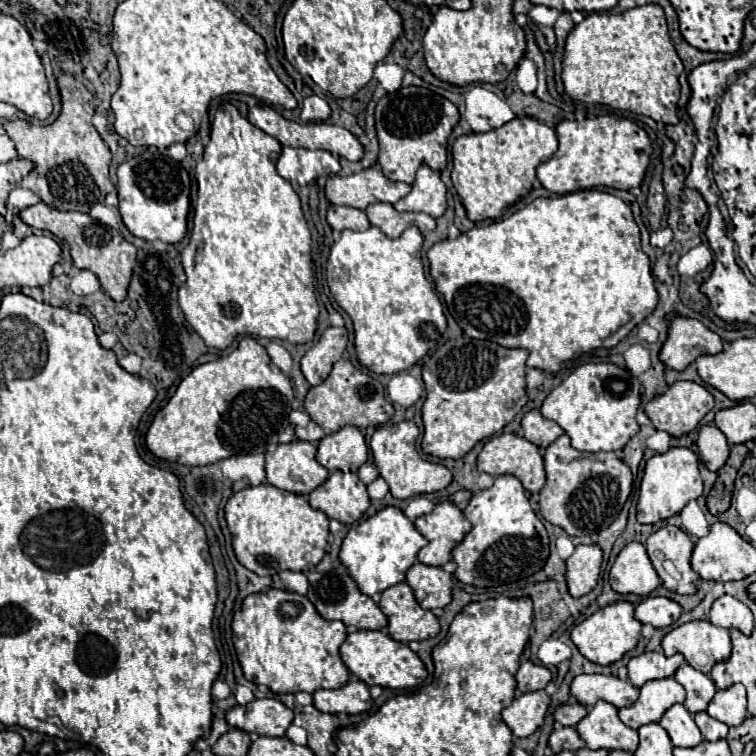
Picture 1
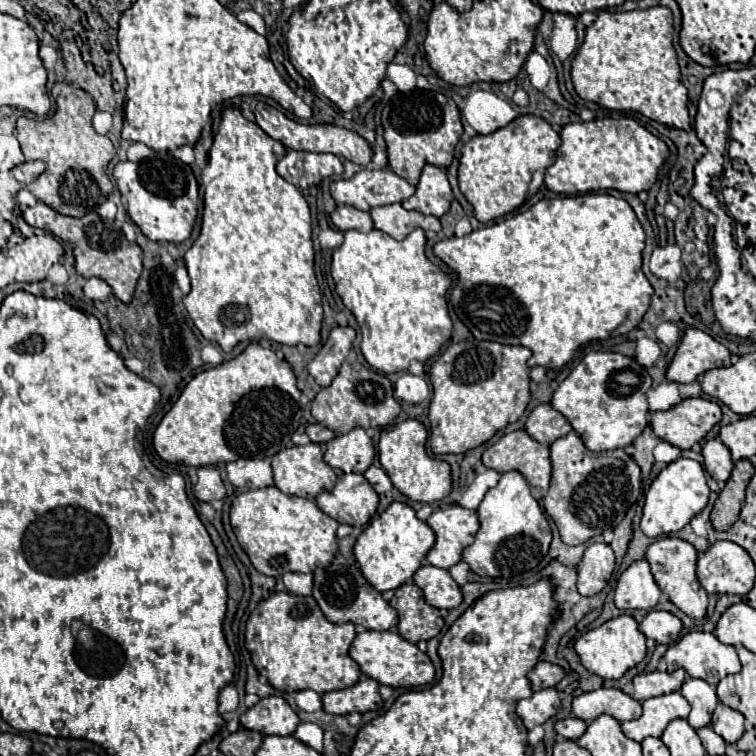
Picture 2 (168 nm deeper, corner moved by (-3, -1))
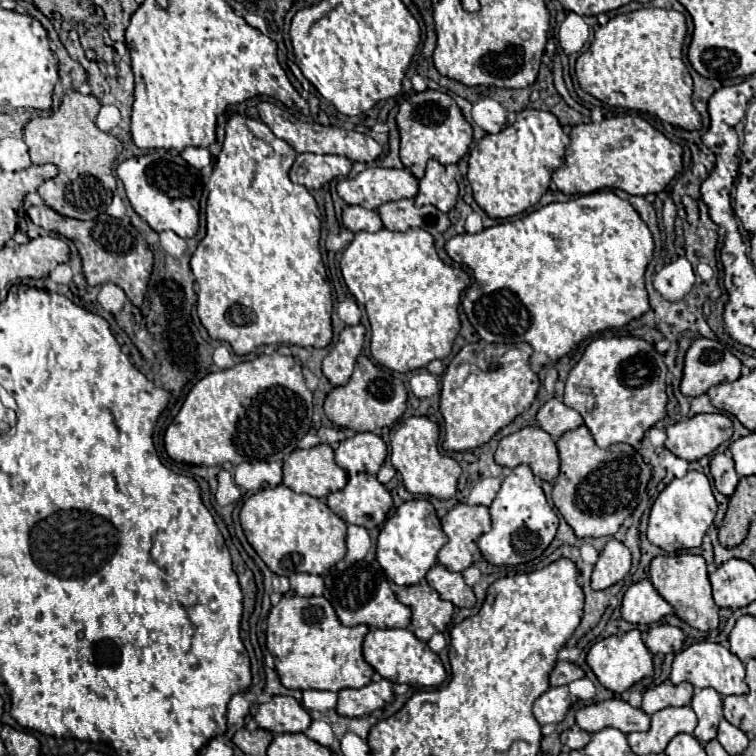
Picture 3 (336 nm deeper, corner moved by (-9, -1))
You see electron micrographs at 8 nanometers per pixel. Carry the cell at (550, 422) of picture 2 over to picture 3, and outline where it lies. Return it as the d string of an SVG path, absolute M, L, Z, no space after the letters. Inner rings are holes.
M551 398L545 402L537 412L537 426L551 434L551 438L561 438L567 430L575 430L583 424L583 418L573 410L567 408L561 400Z

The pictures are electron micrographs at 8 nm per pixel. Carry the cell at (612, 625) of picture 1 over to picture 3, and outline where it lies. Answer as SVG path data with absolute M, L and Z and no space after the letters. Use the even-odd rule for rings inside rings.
M633 628L625 634L615 634L615 636L607 636L603 640L597 640L587 652L587 664L593 670L593 674L597 676L597 680L613 692L625 692L627 688L631 688L641 678L653 674L651 652L645 646L641 632L637 628Z

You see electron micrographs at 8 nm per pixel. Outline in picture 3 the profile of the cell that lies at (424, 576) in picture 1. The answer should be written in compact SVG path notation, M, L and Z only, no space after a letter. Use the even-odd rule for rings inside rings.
M435 564L425 580L429 582L429 586L433 590L437 590L437 594L443 598L443 600L449 600L453 602L453 606L457 608L471 608L475 604L475 594L473 590L463 582L463 576L457 574L457 572L451 572L447 570L445 566L441 564Z

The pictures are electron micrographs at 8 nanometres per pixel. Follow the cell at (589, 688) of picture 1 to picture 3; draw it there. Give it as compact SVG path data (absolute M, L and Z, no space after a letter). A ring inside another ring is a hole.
M609 698L591 706L583 706L575 714L577 726L589 734L595 734L607 726L613 726L625 734L645 732L649 728L649 714L641 708L633 708L629 702L619 698Z

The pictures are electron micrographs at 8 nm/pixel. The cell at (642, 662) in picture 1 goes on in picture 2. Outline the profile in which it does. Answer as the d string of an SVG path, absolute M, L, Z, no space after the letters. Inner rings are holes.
M675 670L675 672L651 672L651 674L639 674L633 678L633 686L635 686L635 692L633 692L633 698L637 702L645 702L653 696L661 696L661 694L671 694L671 692L677 692L683 682L687 678L687 672L685 670Z

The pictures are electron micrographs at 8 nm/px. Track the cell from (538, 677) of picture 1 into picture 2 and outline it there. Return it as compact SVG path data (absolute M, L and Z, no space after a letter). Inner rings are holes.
M541 660L529 674L529 680L531 680L531 686L533 690L541 690L541 688L551 688L551 686L557 686L561 682L561 678L565 676L565 670L557 664L551 664L551 662L545 662Z

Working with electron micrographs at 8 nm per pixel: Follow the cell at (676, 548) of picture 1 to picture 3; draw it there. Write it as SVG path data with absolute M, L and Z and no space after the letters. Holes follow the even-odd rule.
M687 550L675 554L659 554L651 562L649 578L657 592L675 608L675 614L697 630L713 630L719 624L719 606L711 598L711 584L707 582L707 564L701 554Z

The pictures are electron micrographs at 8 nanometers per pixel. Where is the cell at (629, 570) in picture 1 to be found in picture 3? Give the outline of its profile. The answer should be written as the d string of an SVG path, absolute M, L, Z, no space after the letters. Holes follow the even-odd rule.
M649 578L631 584L621 602L621 616L635 626L653 624L669 612L673 612L673 606L655 590Z

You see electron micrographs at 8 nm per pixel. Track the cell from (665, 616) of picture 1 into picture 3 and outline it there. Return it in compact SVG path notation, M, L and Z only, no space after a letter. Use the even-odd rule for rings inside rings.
M653 624L645 636L645 644L653 654L657 652L677 654L683 648L683 642L685 642L685 632L671 624Z

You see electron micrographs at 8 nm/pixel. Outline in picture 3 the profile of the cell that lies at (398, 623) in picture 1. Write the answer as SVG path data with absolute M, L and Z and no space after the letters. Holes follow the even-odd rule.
M425 580L403 588L397 598L401 604L411 608L409 630L423 642L429 642L433 634L443 632L451 622L451 614L455 610L455 606L447 600L441 600Z

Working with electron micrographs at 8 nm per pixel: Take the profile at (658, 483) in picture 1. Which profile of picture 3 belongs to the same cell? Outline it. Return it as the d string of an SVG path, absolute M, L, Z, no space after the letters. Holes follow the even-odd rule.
M689 470L683 478L671 480L667 484L667 488L653 502L649 526L647 526L647 538L655 546L659 546L667 552L697 548L697 546L701 546L705 532L713 524L715 512L717 512L717 502L711 492L709 478L703 472Z

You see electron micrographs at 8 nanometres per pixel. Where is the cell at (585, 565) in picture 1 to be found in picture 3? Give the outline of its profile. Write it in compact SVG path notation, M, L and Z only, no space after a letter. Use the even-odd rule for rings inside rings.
M609 540L605 548L599 554L599 560L591 574L591 588L593 590L605 590L619 582L631 568L631 552L619 542Z

